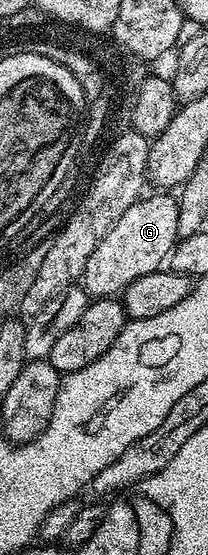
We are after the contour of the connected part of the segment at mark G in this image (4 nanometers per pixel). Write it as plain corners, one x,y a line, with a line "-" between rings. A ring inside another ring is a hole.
171,193
157,194
161,195
146,196
132,204
92,251
79,280
90,298
116,296
131,282
160,270
168,260
179,240
179,201

